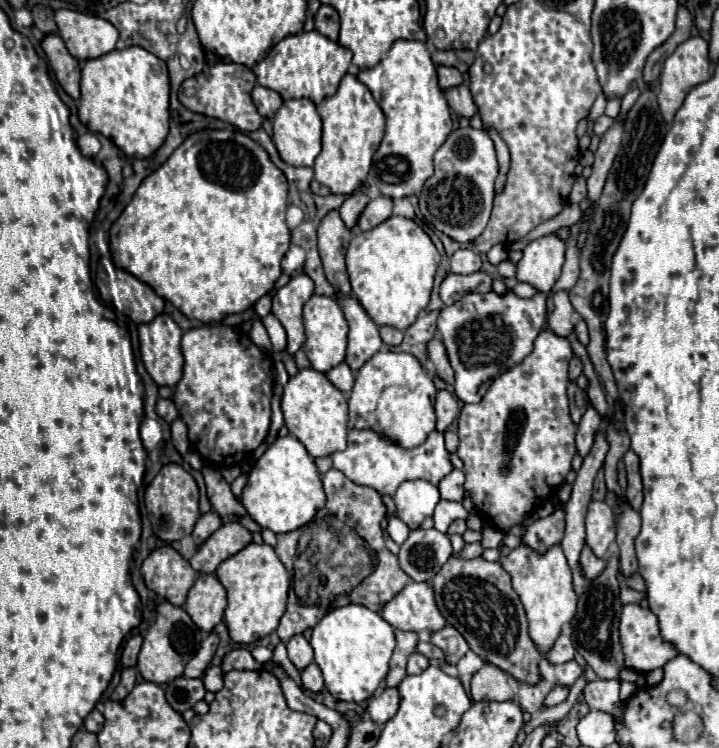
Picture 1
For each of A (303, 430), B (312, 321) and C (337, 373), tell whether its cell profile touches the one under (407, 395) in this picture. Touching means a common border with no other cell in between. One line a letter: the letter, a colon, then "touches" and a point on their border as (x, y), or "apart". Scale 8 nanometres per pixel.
A: touches (348, 411)
B: apart
C: touches (353, 383)

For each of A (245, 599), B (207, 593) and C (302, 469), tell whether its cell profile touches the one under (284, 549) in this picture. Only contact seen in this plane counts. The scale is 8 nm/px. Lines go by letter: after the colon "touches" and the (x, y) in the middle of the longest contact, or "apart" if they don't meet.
A: touches (282, 562)
B: apart
C: touches (290, 530)

